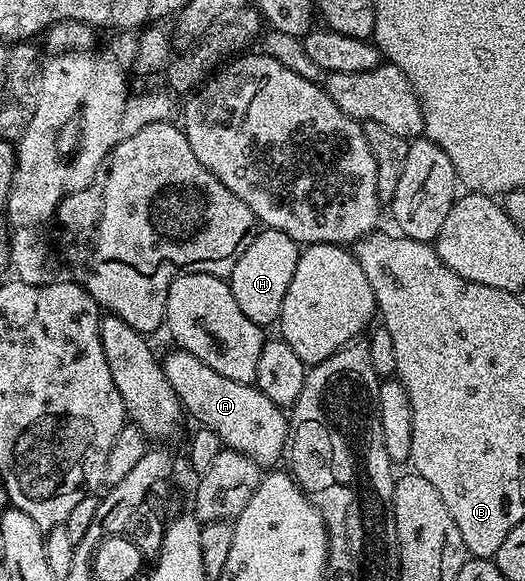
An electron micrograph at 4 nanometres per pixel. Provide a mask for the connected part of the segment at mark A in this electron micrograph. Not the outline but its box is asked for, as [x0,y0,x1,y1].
[161,347,289,470]

